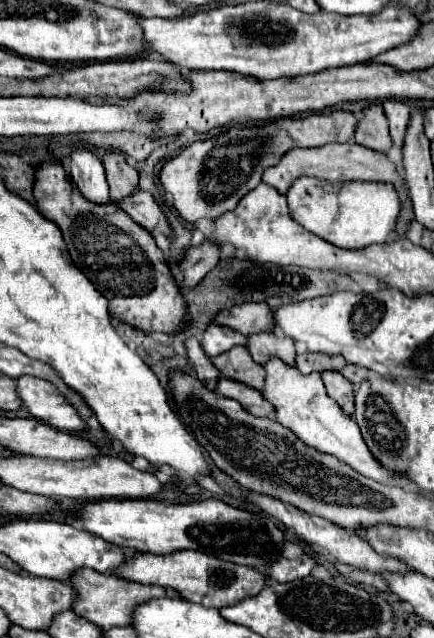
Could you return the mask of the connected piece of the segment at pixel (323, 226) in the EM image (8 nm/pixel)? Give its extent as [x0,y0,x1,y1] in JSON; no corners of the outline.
[286,178,400,250]

